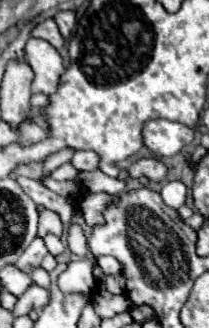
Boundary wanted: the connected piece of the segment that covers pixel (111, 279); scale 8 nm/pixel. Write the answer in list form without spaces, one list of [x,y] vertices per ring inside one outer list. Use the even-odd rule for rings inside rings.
[[[119,273],[116,275],[110,275],[106,278],[106,290],[114,295],[123,294],[125,291],[125,277]]]

